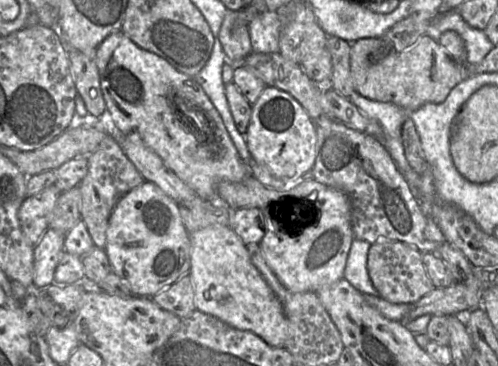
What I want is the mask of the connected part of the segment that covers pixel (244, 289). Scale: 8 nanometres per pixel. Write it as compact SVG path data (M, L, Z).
M212 225L191 233L189 239L189 276L195 309L235 329L252 332L269 346L285 347L288 321L282 304L252 264L246 245L233 228Z

